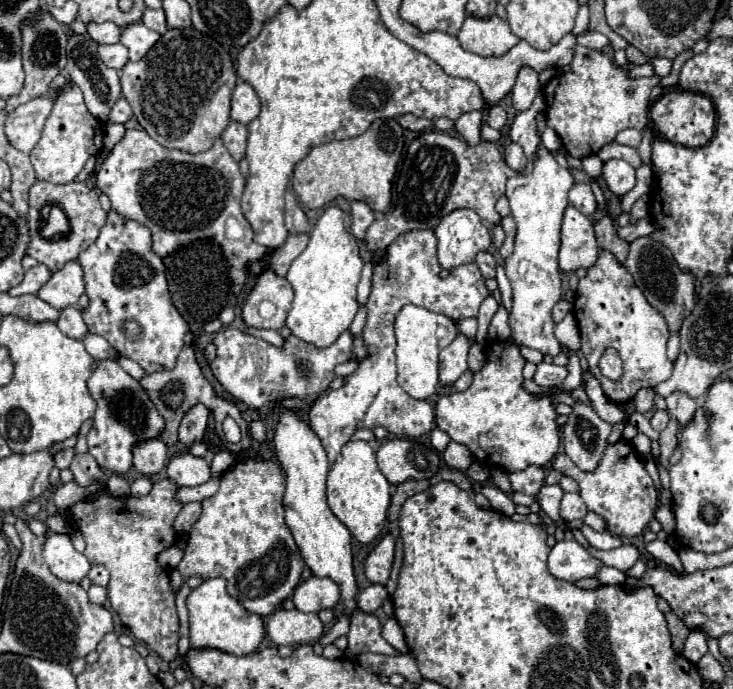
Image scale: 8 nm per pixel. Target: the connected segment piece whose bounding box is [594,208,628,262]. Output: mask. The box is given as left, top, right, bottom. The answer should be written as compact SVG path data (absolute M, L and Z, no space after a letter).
M608 208L604 216L594 224L598 246L604 250L610 250L620 262L624 262L624 256L628 254L628 242L624 242L616 232L616 220L608 214Z

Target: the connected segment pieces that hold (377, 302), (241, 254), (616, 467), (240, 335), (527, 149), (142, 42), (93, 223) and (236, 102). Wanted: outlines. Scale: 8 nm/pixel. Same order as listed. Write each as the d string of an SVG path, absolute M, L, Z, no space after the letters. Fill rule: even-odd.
M410 230L400 234L388 248L386 258L372 268L372 292L368 296L366 326L362 332L368 356L358 364L356 372L346 376L346 384L314 402L308 420L322 440L328 460L334 462L340 448L358 428L384 426L398 438L418 438L434 428L434 408L426 400L414 400L396 382L396 338L394 320L406 304L422 306L448 316L452 322L476 316L482 300L490 294L476 262L462 264L440 276L442 268L436 258L436 234L432 230Z
M126 130L96 172L96 186L110 198L112 208L124 218L140 220L152 230L154 252L158 256L168 256L178 246L198 238L216 240L230 262L228 274L234 282L232 292L236 294L246 282L246 262L260 260L266 252L266 248L252 240L252 228L240 210L244 182L236 160L232 160L220 138L210 150L188 154L156 144L144 130Z
M616 442L604 450L604 460L596 472L582 472L576 468L566 454L558 454L552 462L552 468L560 470L564 476L570 476L580 486L580 496L590 512L596 512L604 518L608 530L614 536L638 536L646 530L648 522L654 518L658 508L658 492L650 474L644 470L640 454L628 442Z
M224 328L216 332L214 344L216 360L210 364L210 368L216 380L236 400L260 412L270 410L276 400L286 396L300 396L312 402L334 380L334 366L348 362L352 356L352 334L348 330L342 332L338 340L328 348L316 348L314 344L302 342L296 336L290 336L284 348L276 348L236 328Z
M536 100L536 104L534 104L532 108L528 108L526 112L520 112L520 114L514 118L512 126L510 126L510 138L512 138L512 142L520 144L520 146L524 148L524 154L526 154L528 158L536 156L538 146L540 146L536 106L540 106L538 100Z
M134 22L122 30L120 42L130 50L130 60L140 60L156 42L160 34L146 28L142 22Z
M36 180L28 192L30 196L30 210L28 210L28 224L30 224L30 246L28 246L28 256L36 258L40 264L48 266L52 272L60 270L66 262L76 260L78 254L88 248L96 236L100 234L100 228L104 226L106 220L106 212L102 210L100 202L98 202L98 194L94 190L90 190L84 182L68 182L68 184L52 184L46 180ZM44 204L56 204L64 210L64 214L68 216L70 222L70 232L58 238L40 238L40 210L44 208Z
M238 82L232 92L232 110L230 120L240 124L250 124L260 112L260 98L252 86L246 82Z

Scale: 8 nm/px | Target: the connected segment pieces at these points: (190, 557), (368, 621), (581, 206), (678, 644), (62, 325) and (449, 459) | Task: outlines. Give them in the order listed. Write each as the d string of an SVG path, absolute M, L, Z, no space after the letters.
M248 458L246 462L240 462L232 470L228 470L220 478L220 490L202 502L202 514L188 534L186 554L178 564L178 572L184 578L202 576L204 580L222 576L228 580L228 594L236 598L248 612L254 612L258 616L272 614L276 606L294 592L304 570L304 560L288 526L284 524L284 488L284 474L274 462L258 462Z
M356 612L350 618L350 632L348 632L348 648L346 656L362 654L362 652L378 652L378 654L398 654L382 636L380 636L380 622L372 614Z
M574 184L568 198L570 198L570 204L576 206L582 214L592 216L596 212L596 198L590 184Z
M666 612L666 622L668 622L668 630L670 630L670 636L672 636L672 648L680 654L682 648L684 648L684 642L690 634L688 628L684 628L684 624L672 614L672 612Z
M74 306L60 310L60 318L56 320L56 324L70 338L82 338L86 334L86 324L82 320L82 314Z
M450 442L446 452L443 452L442 455L450 468L456 468L456 470L462 470L462 472L474 462L472 452L468 452L468 448L464 448L462 444L456 444L456 442Z

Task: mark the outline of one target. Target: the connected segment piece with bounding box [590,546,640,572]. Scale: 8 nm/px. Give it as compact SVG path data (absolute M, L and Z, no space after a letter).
M620 546L620 548L608 550L608 552L590 548L590 552L592 552L594 556L600 556L600 560L604 560L604 564L612 564L612 566L618 568L620 572L628 572L628 570L636 564L636 560L640 558L640 556L638 556L638 550L636 550L634 546Z

